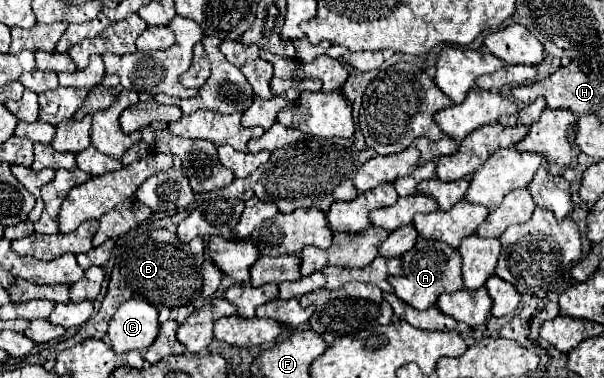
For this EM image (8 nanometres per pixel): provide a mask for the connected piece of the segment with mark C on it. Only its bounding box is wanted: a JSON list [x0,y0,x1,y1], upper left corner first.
[108,298,158,352]

